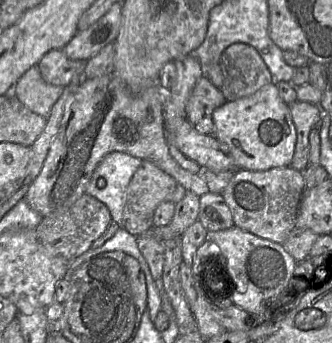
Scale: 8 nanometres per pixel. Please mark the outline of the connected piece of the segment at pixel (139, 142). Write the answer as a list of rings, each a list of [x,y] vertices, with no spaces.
[[[113,74],[84,78],[65,105],[59,130],[54,137],[41,172],[30,185],[24,199],[41,216],[49,217],[68,210],[87,190],[100,162],[111,152],[122,151],[142,160],[150,160],[178,181],[186,191],[201,196],[209,191],[202,174],[182,168],[170,155],[164,128],[163,110],[166,91],[159,84],[133,92]]]

